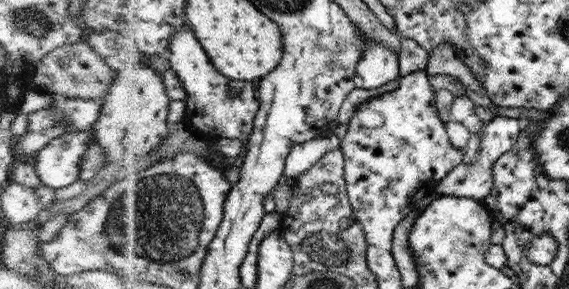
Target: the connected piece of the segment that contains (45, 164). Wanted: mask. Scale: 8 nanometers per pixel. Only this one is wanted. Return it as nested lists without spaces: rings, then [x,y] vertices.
[[[93,129],[67,131],[48,142],[31,159],[42,184],[57,190],[73,184],[79,179],[84,152],[92,142]]]

